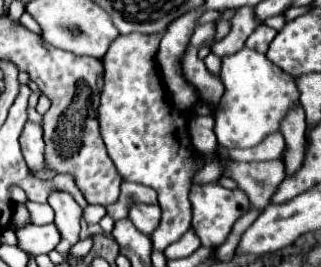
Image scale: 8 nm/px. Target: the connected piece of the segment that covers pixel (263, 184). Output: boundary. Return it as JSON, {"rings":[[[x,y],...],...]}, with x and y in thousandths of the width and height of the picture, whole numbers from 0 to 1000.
{"rings":[[[872,592],[835,607],[704,599],[698,659],[717,659],[741,682],[741,704],[766,719],[785,772],[829,779],[866,689],[891,667],[891,637]]]}

